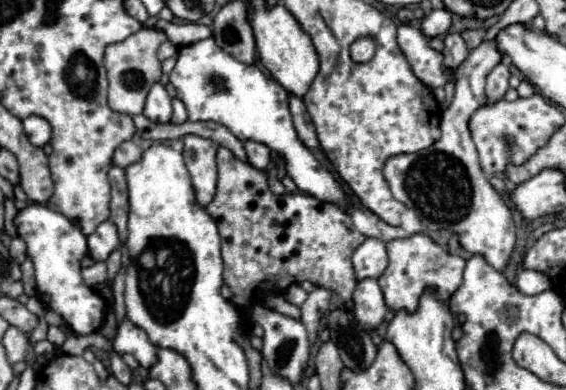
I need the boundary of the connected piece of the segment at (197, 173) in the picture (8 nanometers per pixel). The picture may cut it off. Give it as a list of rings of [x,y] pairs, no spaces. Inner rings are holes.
[[[185,135],[183,141],[185,141],[183,159],[191,173],[197,201],[199,205],[207,207],[215,197],[217,189],[217,167],[215,167],[217,145],[211,139],[195,135]]]

